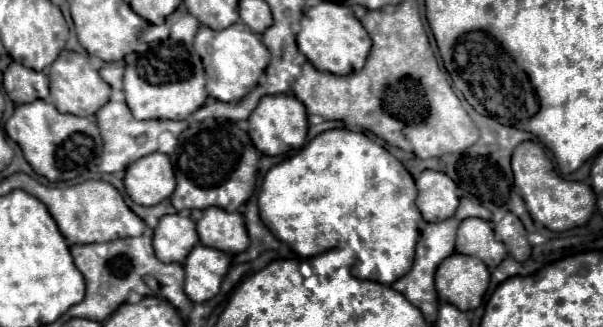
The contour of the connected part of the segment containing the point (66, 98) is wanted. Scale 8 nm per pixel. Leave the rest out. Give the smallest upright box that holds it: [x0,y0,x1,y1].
[49,51,111,117]

